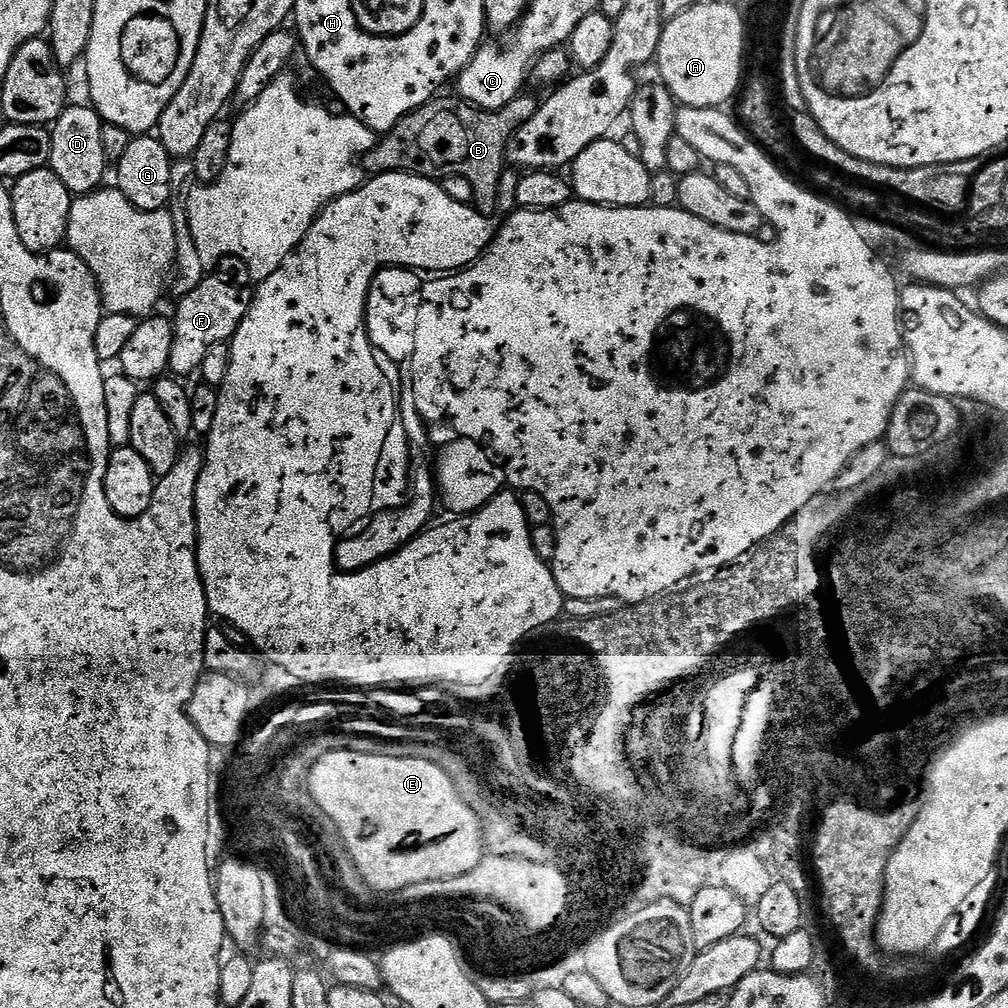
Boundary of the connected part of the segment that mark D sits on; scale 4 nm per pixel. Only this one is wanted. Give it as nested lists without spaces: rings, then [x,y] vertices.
[[[69,106],[51,125],[52,145],[48,163],[52,172],[58,174],[58,178],[62,178],[64,185],[74,194],[97,191],[105,183],[104,171],[110,168],[108,155],[102,146],[102,130],[105,126],[96,109],[91,106]]]

